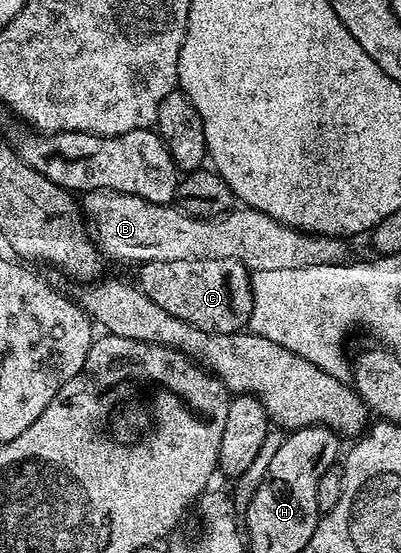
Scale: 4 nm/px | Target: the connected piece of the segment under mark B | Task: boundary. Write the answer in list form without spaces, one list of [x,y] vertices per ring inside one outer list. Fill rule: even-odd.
[[[89,189],[82,197],[82,212],[87,224],[90,226],[91,232],[94,234],[94,240],[101,254],[105,258],[114,257],[122,261],[143,263],[146,261],[173,261],[174,259],[238,259],[238,263],[245,265],[252,273],[257,273],[258,271],[282,271],[282,267],[343,265],[350,257],[350,254],[348,254],[349,242],[343,237],[327,237],[326,235],[318,235],[317,233],[303,233],[300,229],[292,229],[288,225],[278,223],[278,219],[270,219],[270,215],[262,215],[262,211],[254,211],[247,207],[234,207],[229,213],[223,213],[217,217],[192,217],[175,204],[159,205],[158,203],[150,203],[146,199],[138,199],[138,195],[134,195],[133,193],[115,193],[109,189]]]

